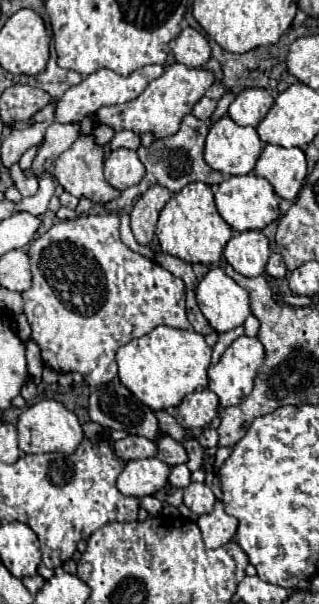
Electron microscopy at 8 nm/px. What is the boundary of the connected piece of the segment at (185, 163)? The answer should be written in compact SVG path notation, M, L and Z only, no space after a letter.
M187 115L183 121L181 121L181 129L171 135L171 137L163 137L163 139L157 139L153 141L149 147L139 147L137 149L137 155L139 159L143 161L145 165L145 177L141 179L139 185L135 187L129 187L121 193L119 199L107 203L109 209L129 209L133 205L133 199L139 197L141 193L145 193L151 185L163 185L167 187L171 193L177 193L181 191L187 183L191 181L201 181L201 183L207 183L207 185L215 185L215 183L223 183L223 175L219 171L213 171L205 161L203 161L203 143L205 143L205 137L207 137L207 123L197 119L195 115Z

